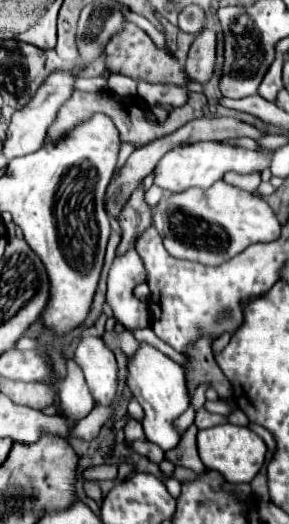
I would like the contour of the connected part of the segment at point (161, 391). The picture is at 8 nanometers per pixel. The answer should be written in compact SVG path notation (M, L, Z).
M141 342L139 348L131 356L127 356L127 386L145 410L145 420L143 420L145 436L151 442L159 444L163 450L175 448L179 444L179 436L173 430L171 422L189 408L189 392L183 366L173 362L169 356L165 356L151 344Z

